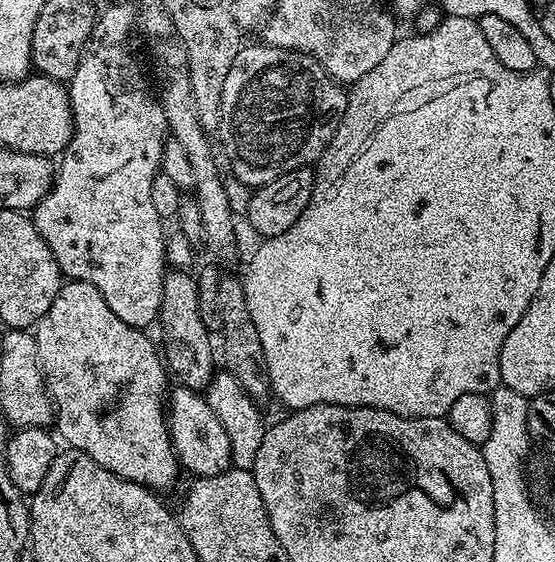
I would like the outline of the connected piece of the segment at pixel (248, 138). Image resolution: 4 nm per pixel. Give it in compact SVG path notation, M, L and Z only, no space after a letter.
M240 46L237 53L237 61L233 61L233 69L229 69L229 77L225 77L225 89L221 92L221 125L217 132L217 138L223 142L223 147L227 150L227 159L231 162L231 171L247 186L247 189L264 187L269 181L273 181L279 175L289 173L298 167L311 167L323 155L323 150L329 145L329 141L337 133L337 125L345 113L347 104L347 91L344 84L333 78L319 62L311 55L306 55L300 51L290 51L280 47L259 47Z

